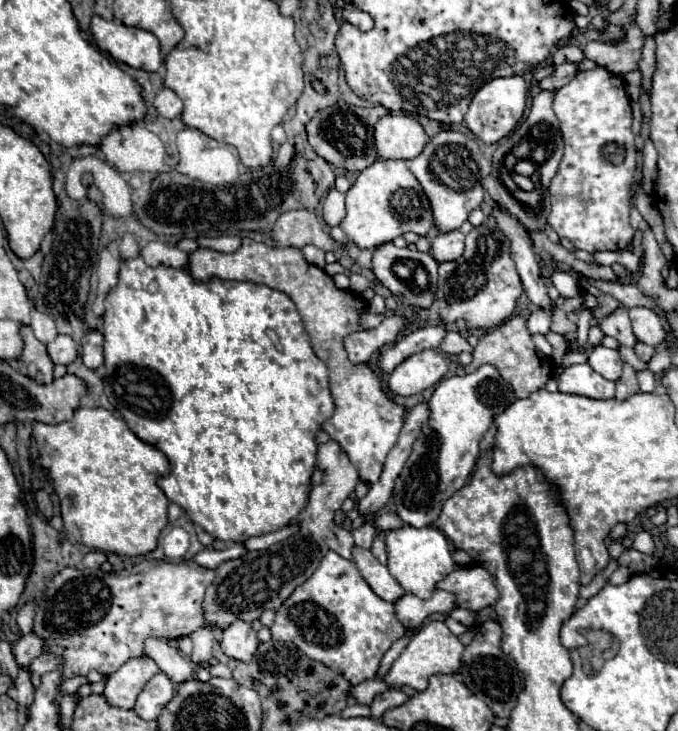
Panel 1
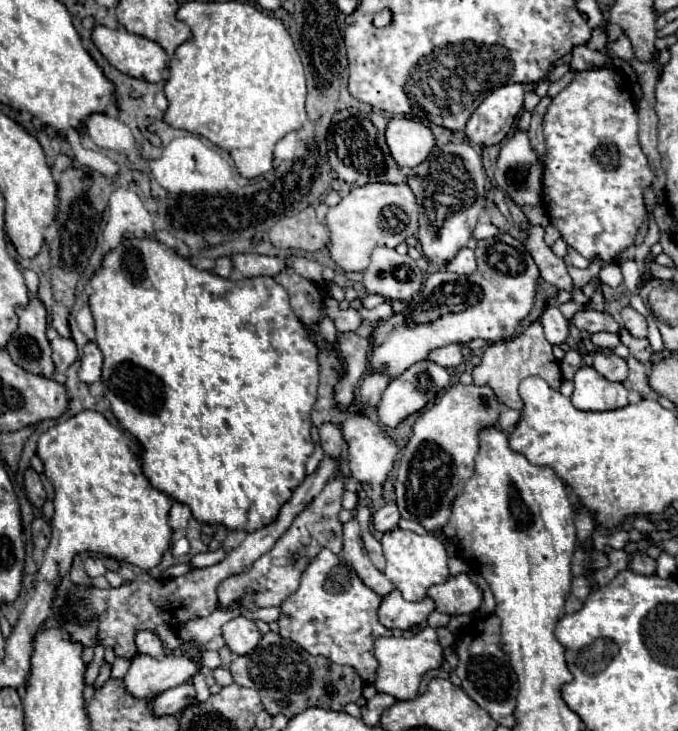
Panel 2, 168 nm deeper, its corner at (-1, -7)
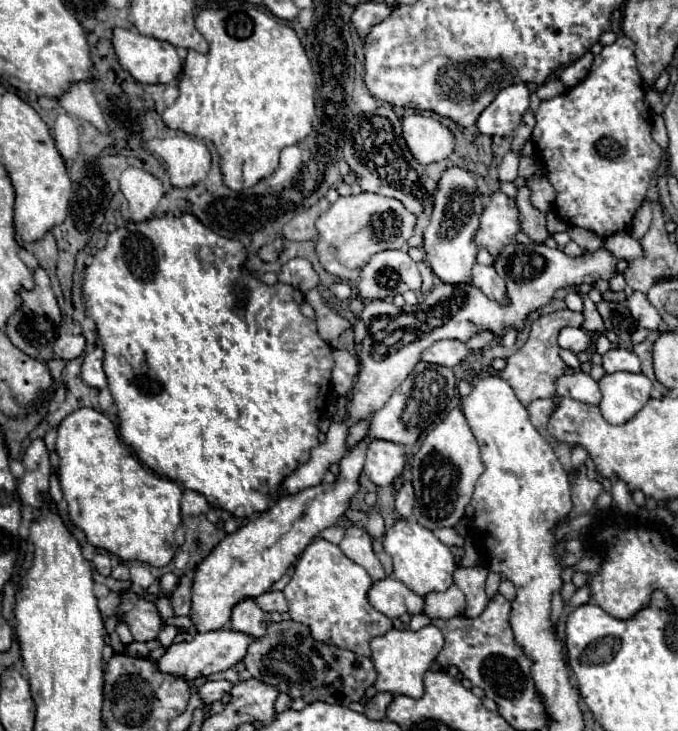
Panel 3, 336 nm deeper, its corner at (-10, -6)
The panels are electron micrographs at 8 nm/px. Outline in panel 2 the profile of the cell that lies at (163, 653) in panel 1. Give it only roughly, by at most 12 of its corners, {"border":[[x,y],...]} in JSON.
{"border":[[150,630],[136,634],[140,654],[162,658],[166,654],[160,638]]}

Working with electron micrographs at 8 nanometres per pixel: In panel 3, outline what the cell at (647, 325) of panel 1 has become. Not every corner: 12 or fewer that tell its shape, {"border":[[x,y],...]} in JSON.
{"border":[[645,293],[627,299],[631,315],[649,331],[661,325],[659,311]]}

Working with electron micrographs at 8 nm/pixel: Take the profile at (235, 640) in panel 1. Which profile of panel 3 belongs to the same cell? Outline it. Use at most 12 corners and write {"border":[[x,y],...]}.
{"border":[[247,597],[233,607],[231,629],[267,633],[267,613]]}

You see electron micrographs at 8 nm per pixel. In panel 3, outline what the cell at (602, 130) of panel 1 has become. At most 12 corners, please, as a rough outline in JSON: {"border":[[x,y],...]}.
{"border":[[635,43],[541,101],[555,213],[631,229],[661,163]]}

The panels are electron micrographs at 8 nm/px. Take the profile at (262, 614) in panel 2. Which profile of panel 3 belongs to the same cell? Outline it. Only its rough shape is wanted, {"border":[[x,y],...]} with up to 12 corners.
{"border":[[265,591],[255,601],[263,611],[287,611],[281,591]]}

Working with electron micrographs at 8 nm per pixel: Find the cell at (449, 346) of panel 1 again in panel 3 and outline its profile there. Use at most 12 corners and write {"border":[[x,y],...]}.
{"border":[[437,341],[421,361],[455,367],[467,355],[465,343]]}

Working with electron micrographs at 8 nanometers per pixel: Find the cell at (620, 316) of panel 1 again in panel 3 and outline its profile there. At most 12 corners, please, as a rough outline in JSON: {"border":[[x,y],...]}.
{"border":[[569,309],[531,323],[527,343],[499,373],[523,405],[553,397],[553,381],[575,373],[557,335],[581,327]]}

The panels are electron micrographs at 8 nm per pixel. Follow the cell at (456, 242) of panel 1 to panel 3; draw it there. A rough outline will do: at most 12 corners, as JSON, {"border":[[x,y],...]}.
{"border":[[489,265],[473,267],[473,285],[507,305],[505,281]]}

